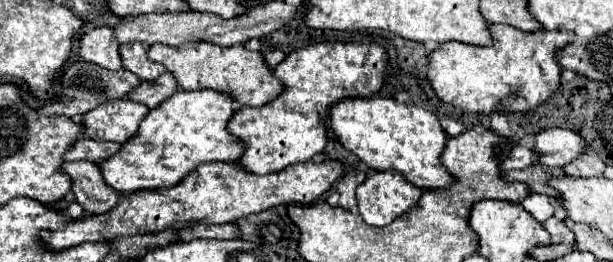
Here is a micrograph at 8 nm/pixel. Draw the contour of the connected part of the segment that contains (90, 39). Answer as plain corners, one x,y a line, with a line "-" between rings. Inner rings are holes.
95,27
81,35
81,57
105,69
123,69
119,43
111,27

